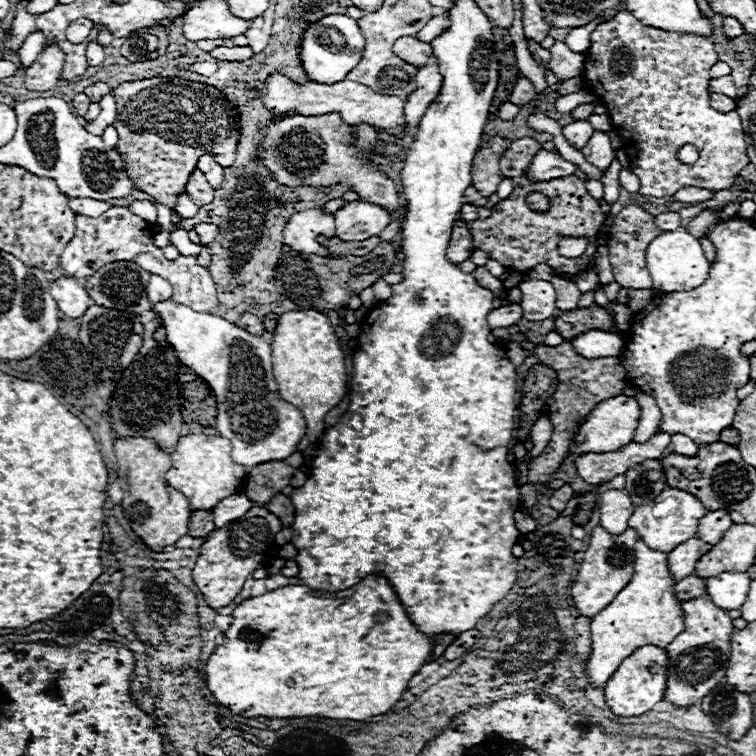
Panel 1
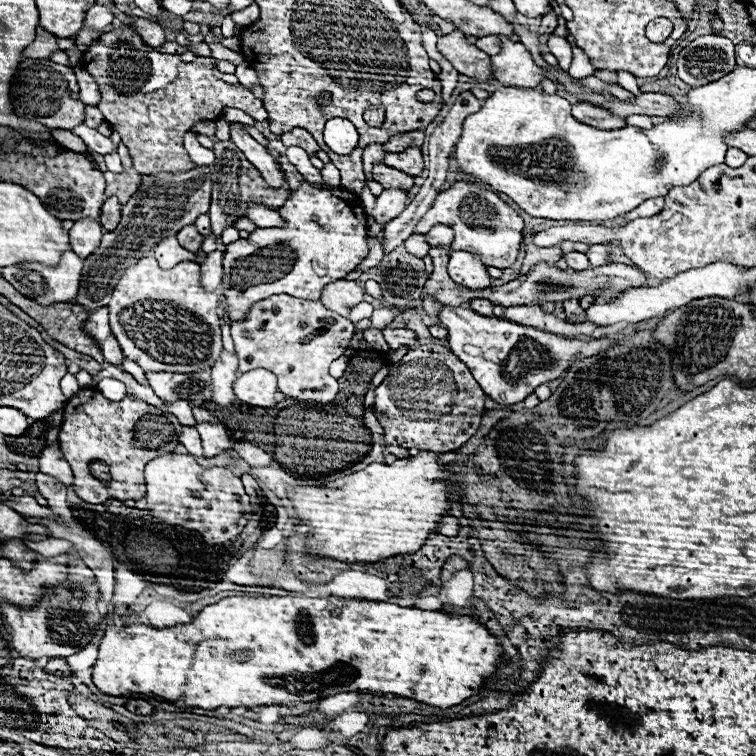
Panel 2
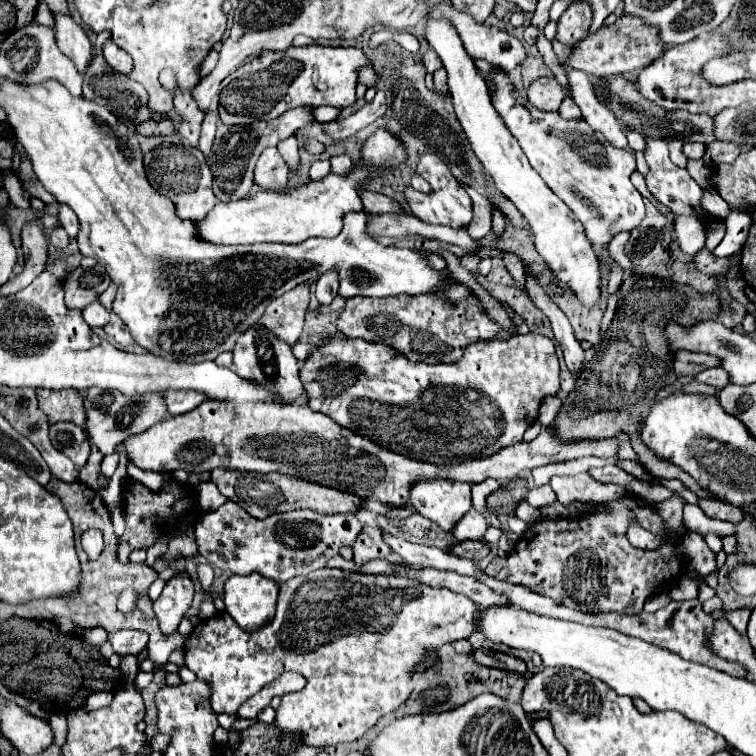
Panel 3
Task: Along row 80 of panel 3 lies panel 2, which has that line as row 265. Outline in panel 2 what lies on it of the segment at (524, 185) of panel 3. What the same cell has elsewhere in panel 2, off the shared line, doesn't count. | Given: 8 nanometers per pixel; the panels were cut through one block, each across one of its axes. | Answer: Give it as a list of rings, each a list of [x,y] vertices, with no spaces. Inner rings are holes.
[[[456,250],[450,254],[448,262],[448,274],[454,282],[470,288],[470,290],[482,290],[490,286],[490,276],[486,272],[484,262],[480,256],[464,250]]]

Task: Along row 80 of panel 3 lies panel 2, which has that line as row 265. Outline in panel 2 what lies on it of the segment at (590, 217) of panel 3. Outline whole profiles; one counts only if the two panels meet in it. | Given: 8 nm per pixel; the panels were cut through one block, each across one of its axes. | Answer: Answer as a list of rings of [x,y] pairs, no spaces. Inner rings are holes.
[[[462,176],[448,190],[440,192],[434,200],[434,206],[422,216],[414,232],[426,234],[432,226],[446,224],[454,230],[452,250],[472,250],[472,254],[480,254],[486,266],[508,268],[518,258],[518,248],[524,238],[524,220],[516,214],[516,210],[512,210],[504,200],[500,200],[494,190],[472,180],[474,178]]]

